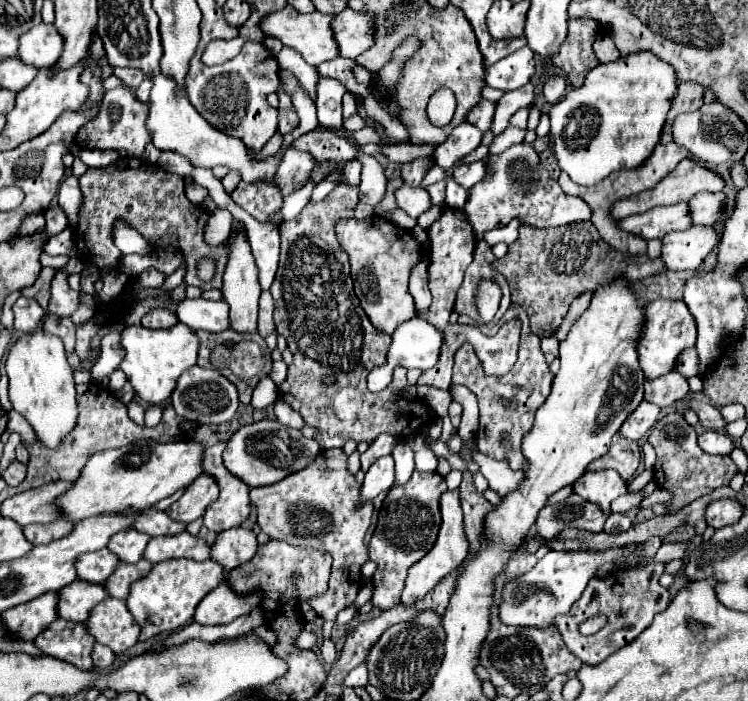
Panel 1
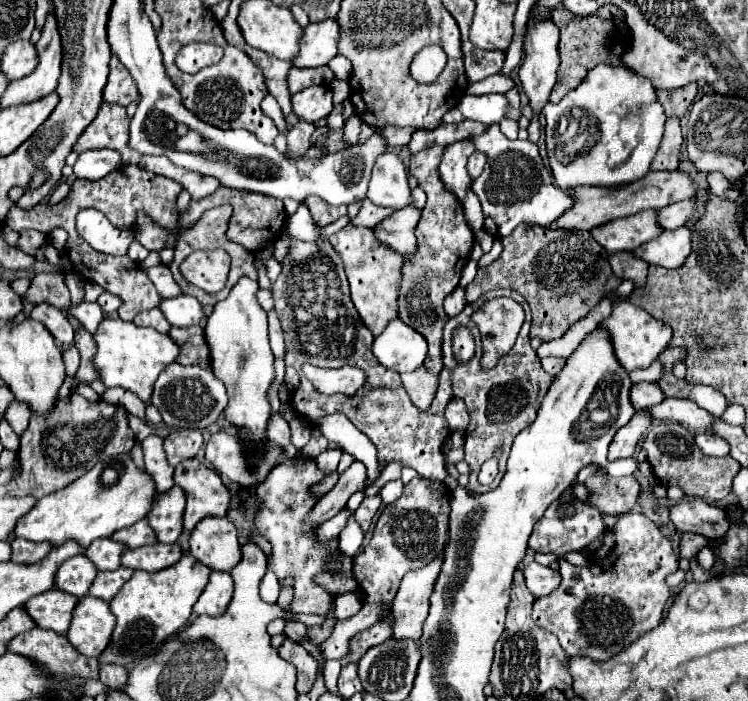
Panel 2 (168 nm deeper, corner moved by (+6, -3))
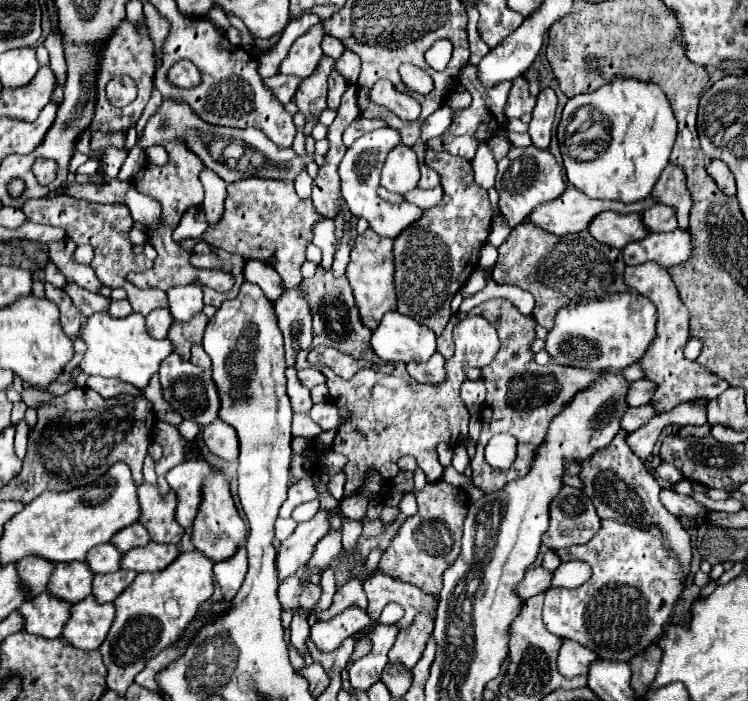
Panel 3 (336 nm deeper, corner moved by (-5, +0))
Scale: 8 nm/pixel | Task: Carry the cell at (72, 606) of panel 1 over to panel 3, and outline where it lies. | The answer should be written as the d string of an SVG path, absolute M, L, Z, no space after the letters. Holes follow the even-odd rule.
M44 591L40 597L26 601L18 611L26 619L24 631L54 639L62 635L70 617L70 609L72 605L68 605L68 601L56 601L56 597L48 597L48 591Z

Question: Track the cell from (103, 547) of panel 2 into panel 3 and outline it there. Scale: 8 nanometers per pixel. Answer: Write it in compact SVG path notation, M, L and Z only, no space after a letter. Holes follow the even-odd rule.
M114 543L96 545L86 557L86 561L88 561L88 565L94 573L114 573L114 571L118 571L120 559L122 559L122 553L116 549Z

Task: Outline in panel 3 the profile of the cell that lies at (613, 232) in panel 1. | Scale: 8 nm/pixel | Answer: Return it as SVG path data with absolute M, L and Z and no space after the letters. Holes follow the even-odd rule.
M642 263L642 265L634 265L634 267L626 267L624 281L630 289L648 297L658 309L658 337L648 347L646 355L640 359L640 365L644 367L646 379L658 383L658 391L652 397L652 405L660 411L670 411L678 403L684 403L690 399L716 399L716 397L720 397L720 393L724 393L724 389L728 389L730 385L726 381L718 379L714 373L700 367L696 361L688 361L682 355L684 345L688 341L688 309L680 301L676 285L670 279L670 273L662 265Z

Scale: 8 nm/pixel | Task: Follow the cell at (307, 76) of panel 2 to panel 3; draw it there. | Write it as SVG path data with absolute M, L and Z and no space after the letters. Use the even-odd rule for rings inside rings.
M274 75L270 79L264 79L264 85L278 97L278 101L282 105L286 105L288 101L292 101L292 97L296 95L296 89L300 87L302 77L288 77L288 75Z

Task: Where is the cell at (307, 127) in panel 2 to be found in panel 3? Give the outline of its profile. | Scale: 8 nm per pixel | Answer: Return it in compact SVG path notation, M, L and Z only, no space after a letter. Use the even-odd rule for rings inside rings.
M324 55L318 69L302 81L302 85L298 87L298 91L294 95L294 103L306 115L306 125L304 125L306 135L312 131L312 127L318 123L322 111L326 109L326 93L328 93L326 79L332 69L334 69L334 61Z

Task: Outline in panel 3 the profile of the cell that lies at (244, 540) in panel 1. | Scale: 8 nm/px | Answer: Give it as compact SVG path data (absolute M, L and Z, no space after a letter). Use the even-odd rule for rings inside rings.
M220 471L212 473L208 477L208 481L204 483L202 505L200 505L198 515L194 519L194 531L192 531L194 547L198 551L202 551L206 557L210 557L214 563L218 563L218 561L224 561L228 557L234 557L234 553L238 551L238 545L246 541L246 533L248 533L246 523L238 515L238 509L230 497L226 477Z

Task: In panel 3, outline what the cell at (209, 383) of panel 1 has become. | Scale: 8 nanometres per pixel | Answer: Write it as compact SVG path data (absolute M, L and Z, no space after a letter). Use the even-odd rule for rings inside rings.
M172 353L160 365L160 385L162 385L164 399L172 405L172 409L176 413L182 415L182 419L194 421L202 427L206 427L208 423L218 419L220 397L218 397L216 383L212 381L212 371L210 369L202 371L202 367L196 367L190 361L184 361L178 353Z

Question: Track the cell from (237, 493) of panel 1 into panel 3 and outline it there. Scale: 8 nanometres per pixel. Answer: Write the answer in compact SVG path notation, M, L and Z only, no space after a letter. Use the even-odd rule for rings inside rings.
M196 459L196 461L186 461L184 465L178 465L166 473L168 485L178 495L176 521L182 527L190 527L194 521L202 501L202 485L210 471L214 471L214 467L208 461Z

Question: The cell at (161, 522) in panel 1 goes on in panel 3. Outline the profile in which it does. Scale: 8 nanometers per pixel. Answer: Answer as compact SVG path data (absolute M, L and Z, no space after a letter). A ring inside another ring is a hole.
M132 523L128 527L124 527L120 533L116 533L116 537L112 537L112 543L120 549L120 553L130 551L132 547L142 547L148 545L152 539L148 537L148 531L144 529L144 525L140 523Z

